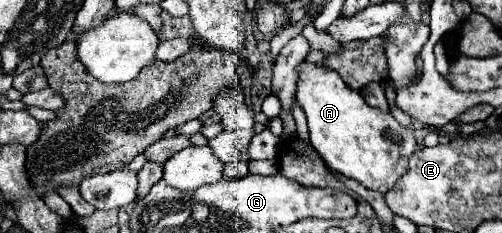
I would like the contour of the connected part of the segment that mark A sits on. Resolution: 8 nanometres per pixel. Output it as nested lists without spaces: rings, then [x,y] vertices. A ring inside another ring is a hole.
[[[303,62],[297,68],[297,102],[307,116],[311,146],[335,172],[357,180],[369,190],[385,194],[407,170],[407,158],[415,152],[417,140],[389,112],[371,108],[363,96],[341,80],[341,76],[323,68],[323,64]]]

